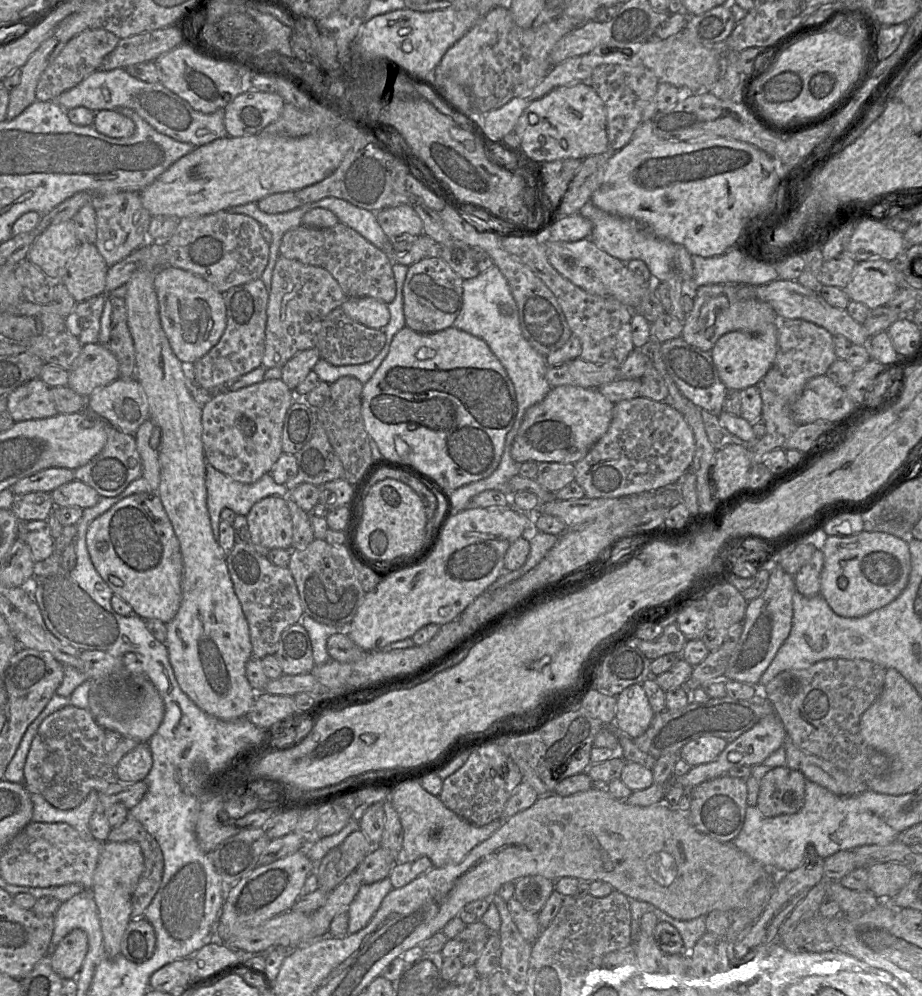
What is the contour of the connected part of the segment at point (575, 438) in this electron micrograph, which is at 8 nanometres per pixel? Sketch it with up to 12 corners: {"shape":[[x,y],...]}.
{"shape":[[553,387],[526,411],[517,463],[577,463],[607,432],[597,388]]}

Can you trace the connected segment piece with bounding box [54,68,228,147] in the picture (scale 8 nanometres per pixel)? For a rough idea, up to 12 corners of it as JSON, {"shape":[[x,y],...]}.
{"shape":[[97,70],[54,101],[129,108],[194,147],[228,136],[224,109],[199,112],[160,82]]}

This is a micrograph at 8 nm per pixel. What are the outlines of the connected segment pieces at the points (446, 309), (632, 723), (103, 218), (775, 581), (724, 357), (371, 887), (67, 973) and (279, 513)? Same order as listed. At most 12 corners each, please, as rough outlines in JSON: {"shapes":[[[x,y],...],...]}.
{"shapes":[[[441,257],[409,266],[406,327],[453,326],[463,281]],[[642,684],[616,696],[616,716],[604,728],[635,739],[655,715]],[[139,192],[94,197],[95,245],[110,268],[145,242]],[[770,566],[724,680],[758,687],[792,627],[794,575]],[[776,324],[731,331],[710,351],[726,388],[757,385],[774,363]],[[389,877],[360,887],[348,935],[368,925],[392,889]],[[72,930],[49,953],[53,970],[76,979],[87,934]],[[268,496],[246,516],[252,540],[291,550],[285,498]]]}

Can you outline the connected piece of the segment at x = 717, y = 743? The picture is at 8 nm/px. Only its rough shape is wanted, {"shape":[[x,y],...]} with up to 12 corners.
{"shape":[[716,736],[688,742],[679,754],[691,767],[714,761],[727,742]]}

